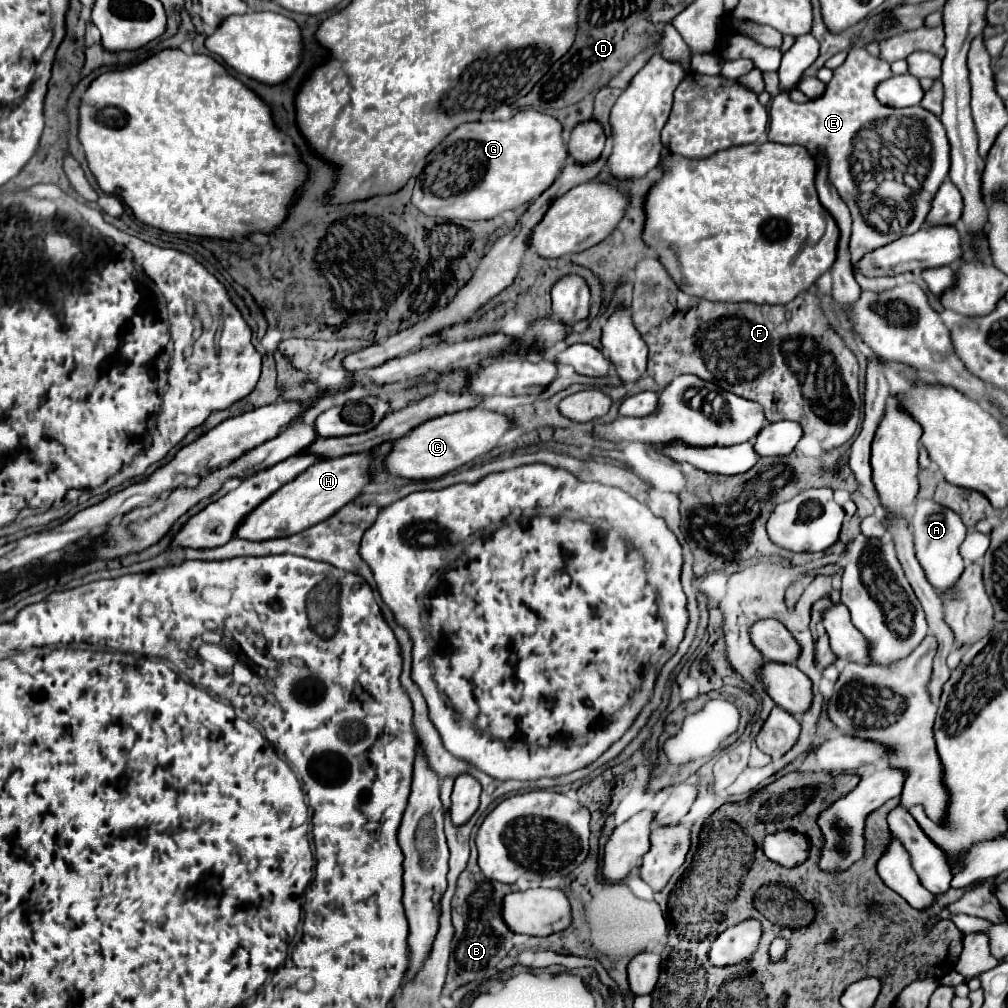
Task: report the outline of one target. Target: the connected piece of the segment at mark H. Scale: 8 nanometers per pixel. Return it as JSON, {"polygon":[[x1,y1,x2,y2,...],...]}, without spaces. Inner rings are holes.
{"polygon":[[372,452,318,460,300,476,296,476,292,482,284,484,278,492,266,498,256,510,252,510,252,514,248,514,240,524,240,528,236,530,236,536,246,540,282,538,302,532,330,518,336,510,352,502,362,492,362,488,372,480,372,464,374,464]]}

